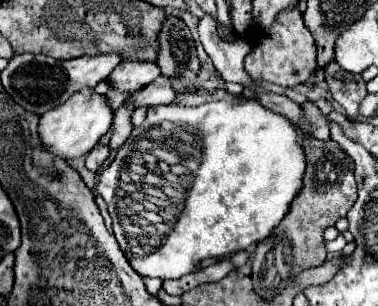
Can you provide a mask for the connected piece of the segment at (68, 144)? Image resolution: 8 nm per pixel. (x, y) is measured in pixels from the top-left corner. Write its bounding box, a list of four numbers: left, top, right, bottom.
[39,87,115,159]

